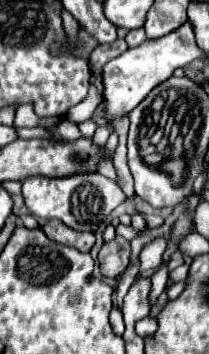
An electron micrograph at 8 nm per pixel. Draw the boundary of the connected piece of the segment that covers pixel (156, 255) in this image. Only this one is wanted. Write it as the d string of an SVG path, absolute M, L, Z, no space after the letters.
M157 238L153 240L143 252L141 252L141 270L149 270L149 268L157 268L163 262L163 252L167 248L167 242Z

